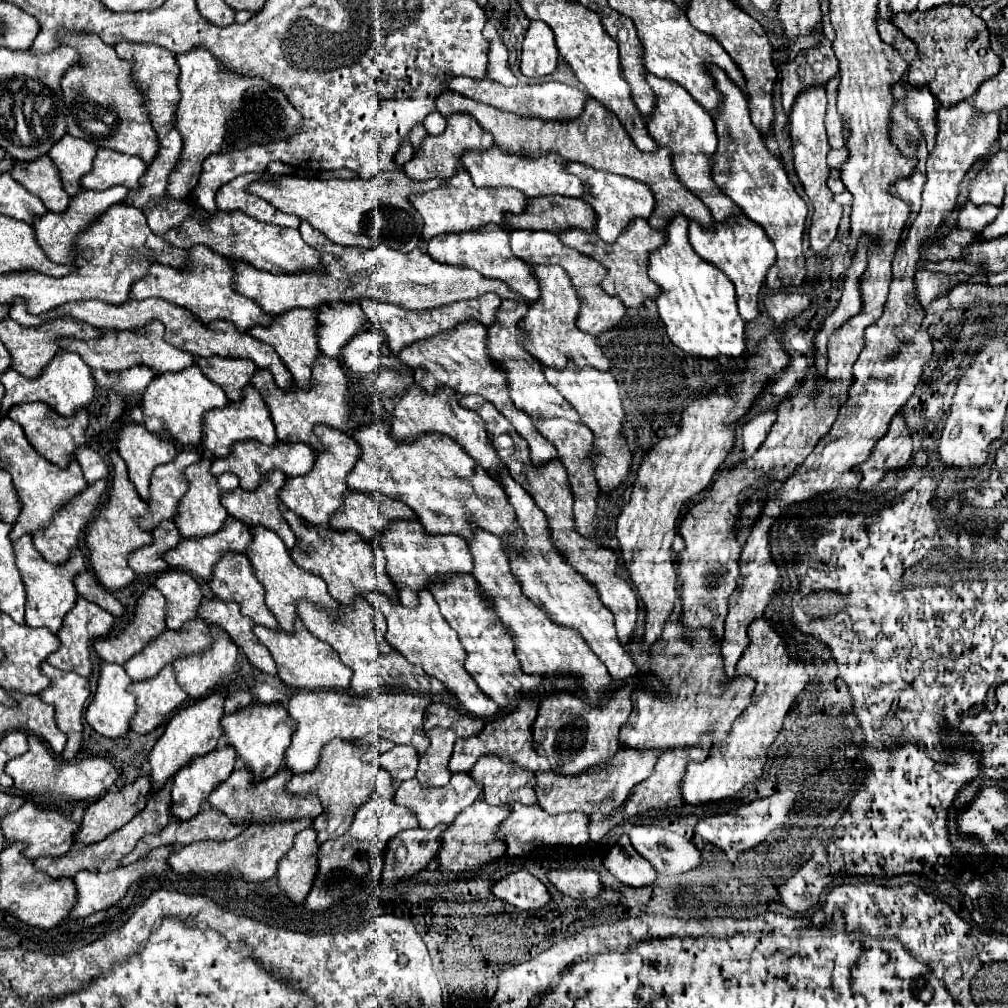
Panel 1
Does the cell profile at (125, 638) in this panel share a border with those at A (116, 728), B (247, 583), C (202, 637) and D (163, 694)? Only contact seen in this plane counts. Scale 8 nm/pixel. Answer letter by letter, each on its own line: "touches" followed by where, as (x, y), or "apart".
A: touches (113, 663)
B: apart
C: touches (145, 647)
D: apart

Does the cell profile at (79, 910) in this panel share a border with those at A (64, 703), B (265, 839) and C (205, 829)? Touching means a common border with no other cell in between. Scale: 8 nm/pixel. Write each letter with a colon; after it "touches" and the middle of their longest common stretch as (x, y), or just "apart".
A: apart
B: touches (168, 858)
C: touches (149, 852)

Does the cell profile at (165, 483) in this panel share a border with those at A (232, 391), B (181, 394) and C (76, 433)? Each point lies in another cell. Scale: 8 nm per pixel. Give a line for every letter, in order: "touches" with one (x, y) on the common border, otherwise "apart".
A: apart
B: touches (187, 448)
C: apart

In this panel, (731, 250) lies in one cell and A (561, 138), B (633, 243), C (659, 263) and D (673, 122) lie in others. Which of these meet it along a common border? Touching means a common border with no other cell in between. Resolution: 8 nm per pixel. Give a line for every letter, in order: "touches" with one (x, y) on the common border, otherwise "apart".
A: touches (701, 225)
B: apart
C: touches (717, 268)
D: touches (727, 219)

